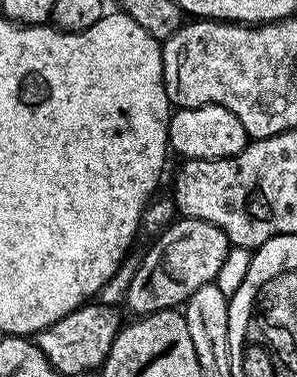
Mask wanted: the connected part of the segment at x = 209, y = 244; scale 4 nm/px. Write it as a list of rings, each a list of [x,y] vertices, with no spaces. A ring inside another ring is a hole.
[[[183,216],[177,217],[153,242],[156,243],[137,264],[128,282],[128,291],[124,294],[125,304],[136,316],[183,307],[188,298],[198,292],[198,288],[215,283],[222,260],[226,260],[230,249],[228,237],[222,228],[206,220]]]

